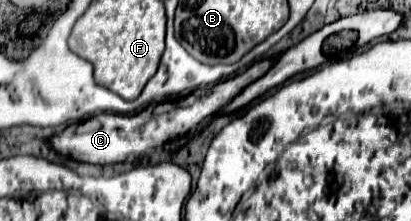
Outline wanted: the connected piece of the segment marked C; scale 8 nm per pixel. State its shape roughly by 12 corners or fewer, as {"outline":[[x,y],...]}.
{"outline":[[277,58],[195,90],[169,112],[101,114],[47,142],[89,164],[125,162],[211,120]]}

